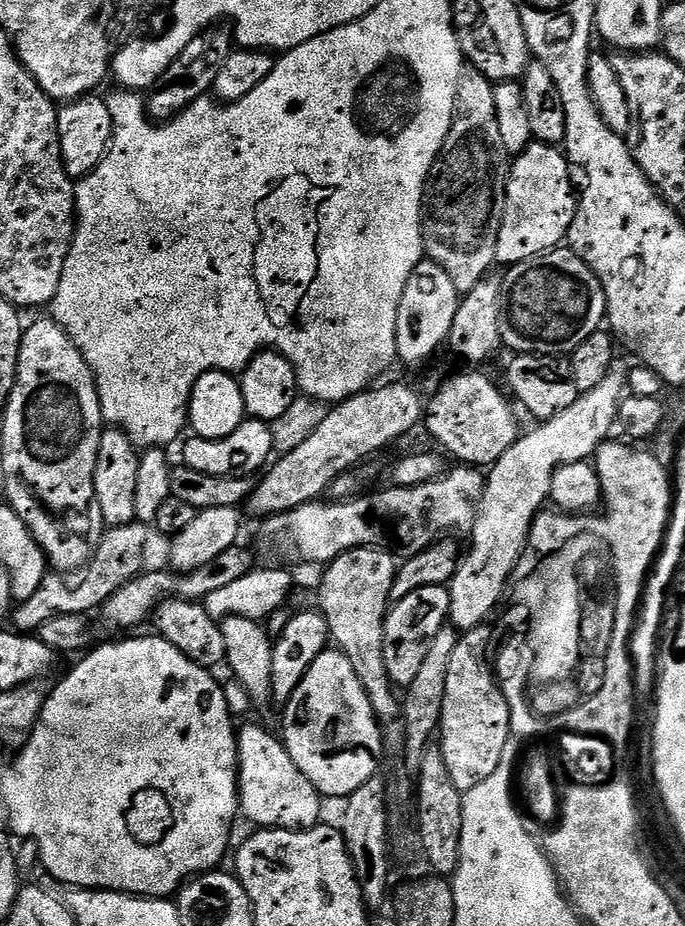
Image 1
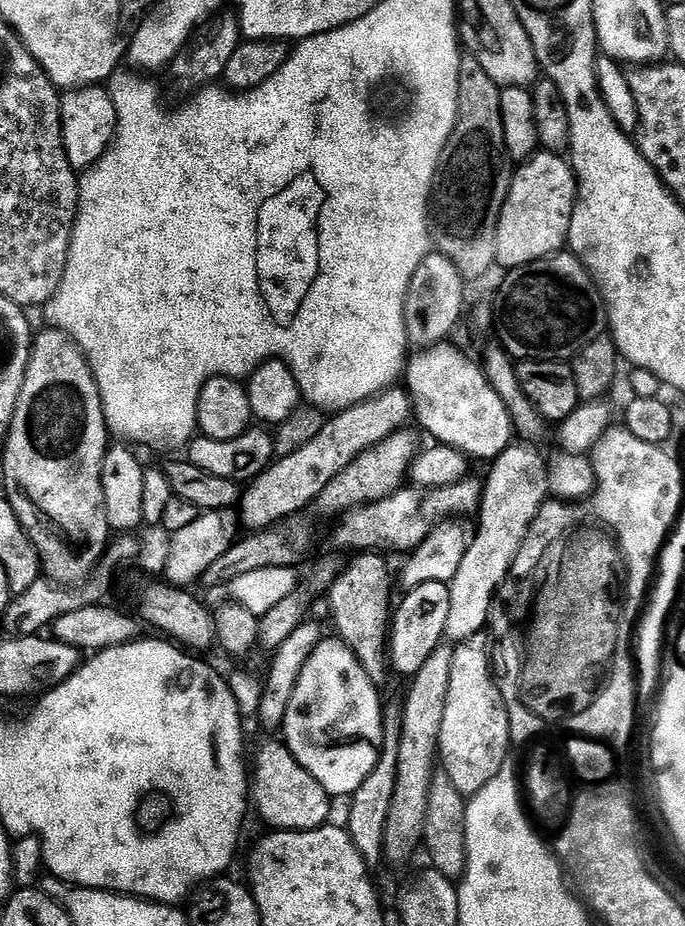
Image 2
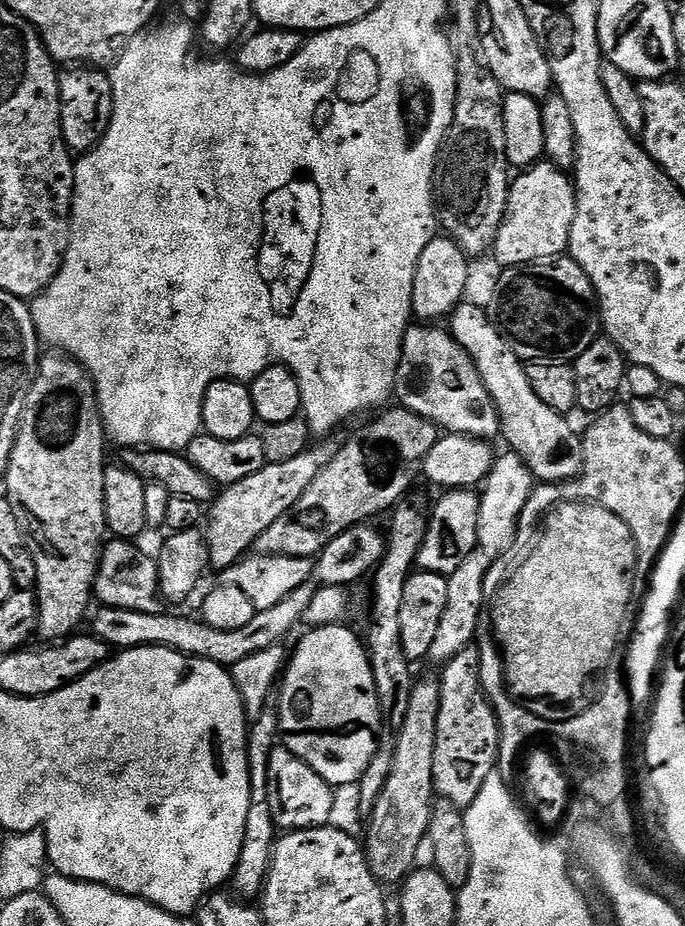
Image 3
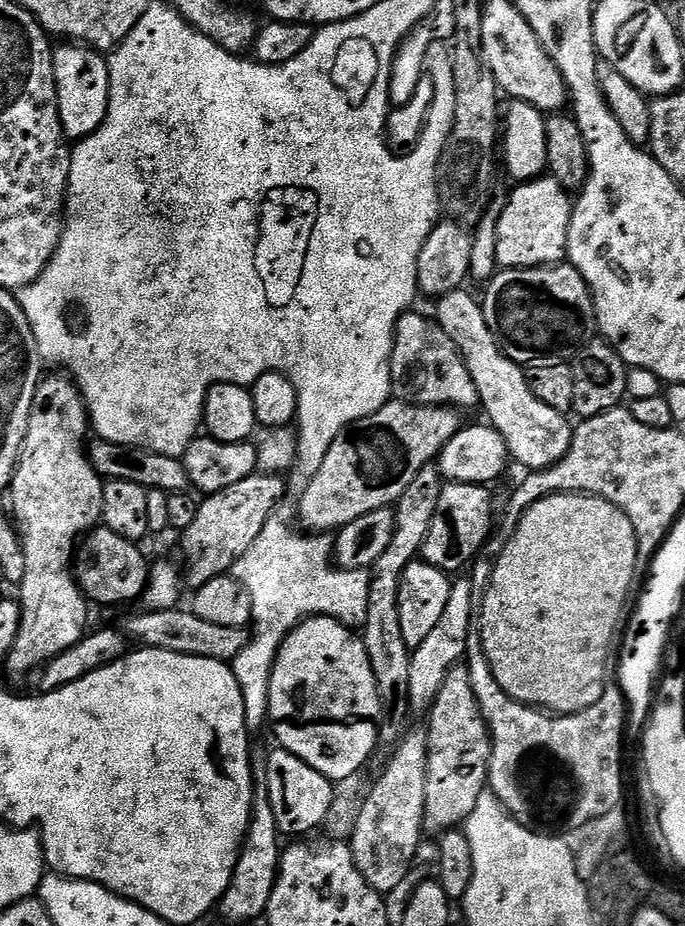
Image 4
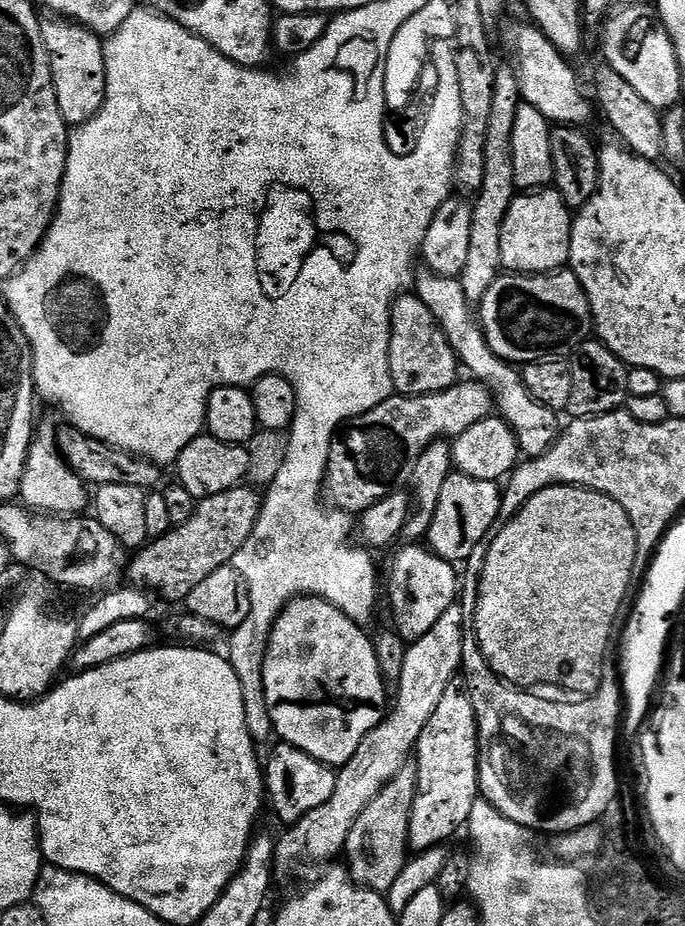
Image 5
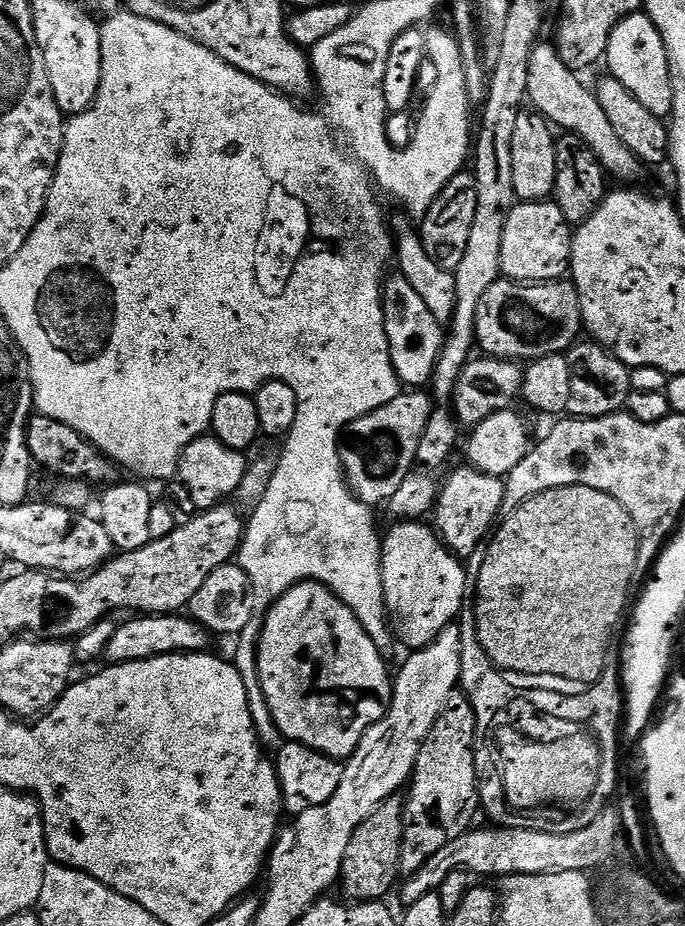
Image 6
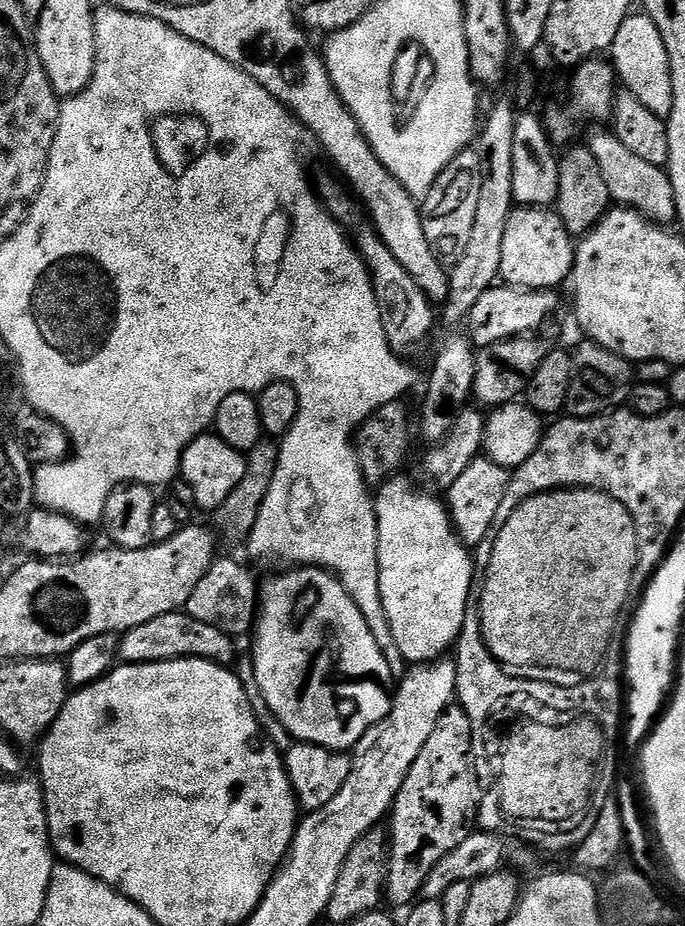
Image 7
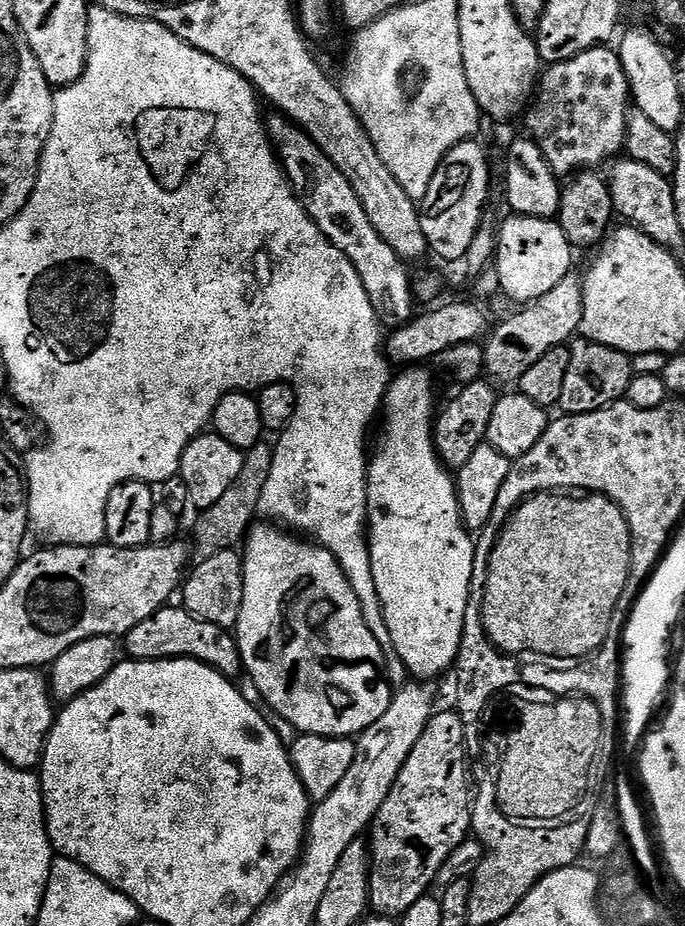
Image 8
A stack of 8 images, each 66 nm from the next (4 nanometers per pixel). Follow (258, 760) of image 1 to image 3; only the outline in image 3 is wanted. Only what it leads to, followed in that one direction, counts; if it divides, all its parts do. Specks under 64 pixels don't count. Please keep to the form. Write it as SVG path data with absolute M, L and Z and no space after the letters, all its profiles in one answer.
M277 746L270 753L270 814L274 818L277 829L299 830L301 828L322 828L329 823L332 807L336 800L332 797L333 785L328 784L306 762L299 760L289 748Z

